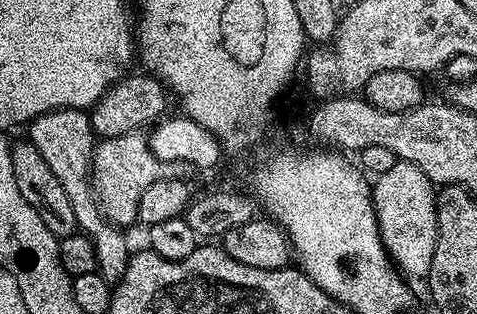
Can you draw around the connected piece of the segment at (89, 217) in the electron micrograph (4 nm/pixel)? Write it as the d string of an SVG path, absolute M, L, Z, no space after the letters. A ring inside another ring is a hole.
M54 109L29 123L29 140L37 151L41 151L45 163L53 170L53 175L61 182L65 195L69 195L69 207L73 207L75 224L91 238L97 251L97 272L105 280L118 283L125 275L125 267L129 260L127 253L127 237L122 228L107 220L107 216L99 210L95 199L95 189L91 186L91 167L95 160L97 138L91 125L90 112L81 109Z

